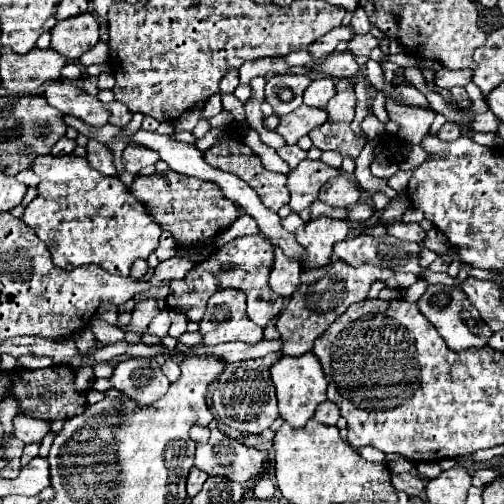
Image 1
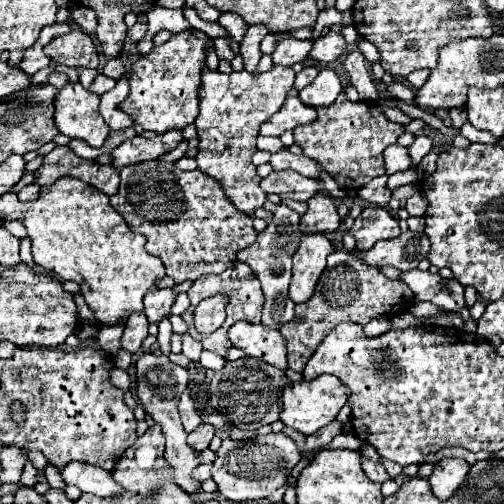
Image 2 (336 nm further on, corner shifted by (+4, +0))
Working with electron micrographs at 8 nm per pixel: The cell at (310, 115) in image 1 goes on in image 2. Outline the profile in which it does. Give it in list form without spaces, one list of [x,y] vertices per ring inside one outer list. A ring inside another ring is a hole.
[[[288,96],[282,110],[260,126],[262,136],[280,136],[286,130],[294,130],[298,124],[310,124],[316,120],[316,110],[306,106],[298,96]]]

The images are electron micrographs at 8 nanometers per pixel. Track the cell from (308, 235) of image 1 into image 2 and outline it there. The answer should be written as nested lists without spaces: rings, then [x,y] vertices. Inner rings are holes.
[[[306,234],[300,240],[300,246],[294,254],[292,266],[292,282],[290,282],[290,298],[296,304],[310,300],[314,288],[318,284],[320,274],[326,268],[326,258],[334,248],[324,234]]]

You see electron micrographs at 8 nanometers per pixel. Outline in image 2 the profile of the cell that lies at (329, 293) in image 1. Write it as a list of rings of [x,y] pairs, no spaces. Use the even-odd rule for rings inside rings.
[[[332,252],[314,296],[308,302],[298,304],[294,320],[280,328],[282,336],[288,342],[288,366],[294,372],[302,372],[310,356],[316,352],[318,344],[334,330],[336,324],[356,322],[364,326],[378,316],[388,316],[394,310],[406,310],[412,302],[414,294],[404,282],[386,278],[378,268],[370,268],[366,262],[360,262],[352,252]]]

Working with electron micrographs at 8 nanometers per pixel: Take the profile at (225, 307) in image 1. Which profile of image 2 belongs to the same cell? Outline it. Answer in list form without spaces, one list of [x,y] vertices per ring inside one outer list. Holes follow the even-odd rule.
[[[236,322],[228,336],[232,344],[240,350],[244,350],[248,356],[260,358],[280,370],[288,370],[286,364],[286,340],[278,330],[264,328],[262,324],[250,324],[250,322]]]

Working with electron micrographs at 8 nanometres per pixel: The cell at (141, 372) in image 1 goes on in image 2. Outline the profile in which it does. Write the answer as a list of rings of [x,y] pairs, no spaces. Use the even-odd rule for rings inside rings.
[[[146,352],[136,362],[136,396],[140,404],[144,406],[146,414],[152,416],[156,424],[160,424],[162,434],[166,436],[166,460],[174,468],[174,482],[184,488],[188,494],[196,494],[200,490],[200,484],[190,476],[192,470],[200,464],[198,452],[192,450],[186,444],[186,430],[182,426],[180,414],[178,414],[178,400],[188,386],[188,370],[182,366],[172,364],[166,356],[156,356],[152,352]]]

